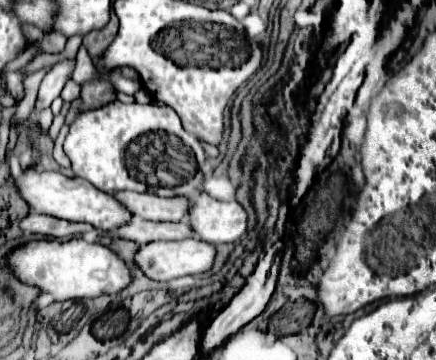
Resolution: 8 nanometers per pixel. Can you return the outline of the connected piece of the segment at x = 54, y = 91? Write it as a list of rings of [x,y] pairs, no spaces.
[[[64,59],[60,63],[56,63],[52,67],[52,71],[42,79],[40,91],[38,91],[38,99],[36,99],[36,111],[40,113],[42,109],[48,109],[50,103],[60,97],[62,87],[66,83],[66,79],[70,77],[70,73],[74,71],[74,59]]]

